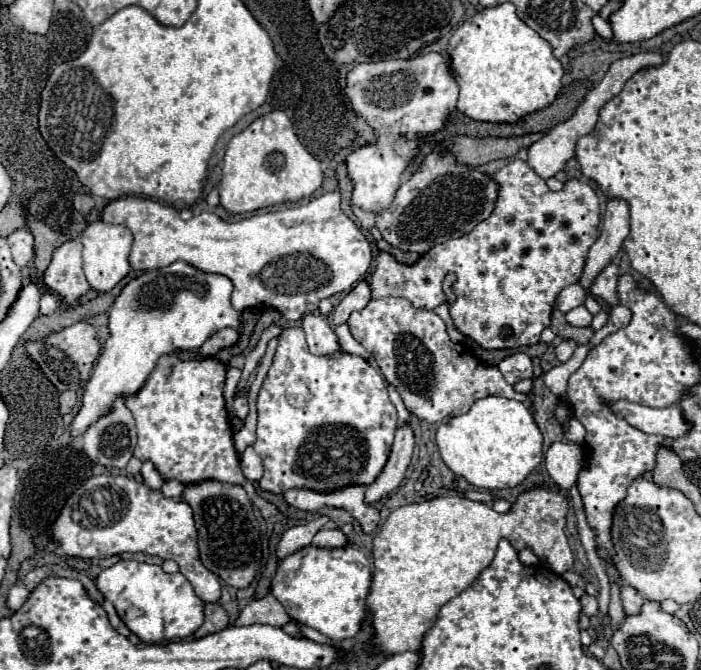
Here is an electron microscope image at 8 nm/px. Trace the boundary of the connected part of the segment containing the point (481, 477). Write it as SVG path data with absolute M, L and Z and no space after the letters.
M486 396L474 402L474 406L466 414L452 416L446 422L442 422L436 430L435 440L444 464L454 474L464 476L468 484L486 490L501 490L518 486L542 460L542 434L530 410L516 400L508 400L500 396Z

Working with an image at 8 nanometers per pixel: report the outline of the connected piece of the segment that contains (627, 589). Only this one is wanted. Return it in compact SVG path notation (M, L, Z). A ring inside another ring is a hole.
M622 586L620 588L620 598L622 598L622 606L626 610L626 614L638 614L640 606L644 604L644 598L638 590L634 590L632 586Z

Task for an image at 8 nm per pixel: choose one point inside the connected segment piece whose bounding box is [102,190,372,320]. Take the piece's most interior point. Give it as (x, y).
(290, 259)

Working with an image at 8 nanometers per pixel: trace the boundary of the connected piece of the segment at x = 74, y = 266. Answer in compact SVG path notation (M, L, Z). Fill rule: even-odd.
M80 240L66 242L54 252L48 270L44 272L44 284L70 304L89 291L83 271Z

